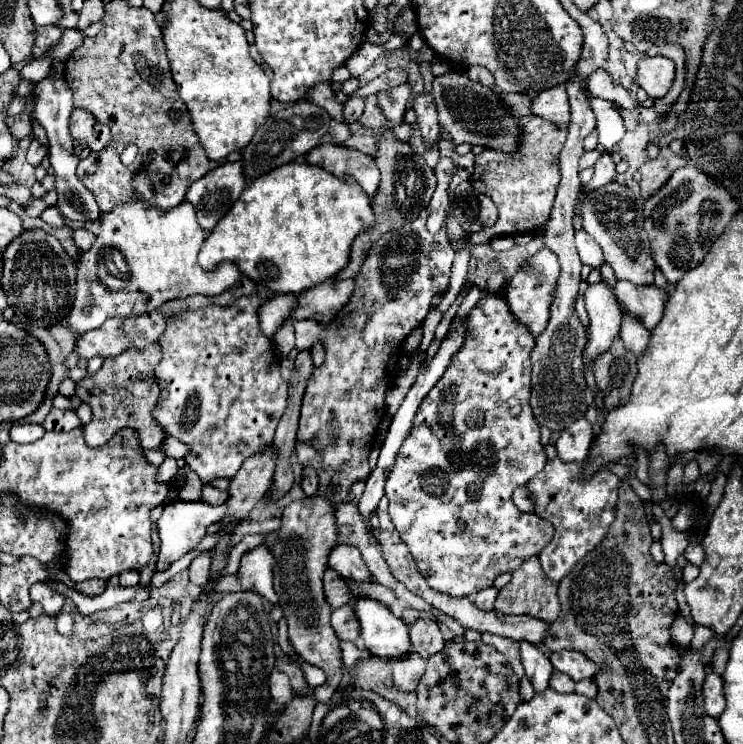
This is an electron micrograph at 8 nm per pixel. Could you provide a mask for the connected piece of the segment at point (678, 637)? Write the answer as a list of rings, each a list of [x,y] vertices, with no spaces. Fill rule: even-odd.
[[[678,615],[678,619],[672,623],[672,641],[674,641],[674,645],[686,647],[686,645],[690,645],[692,637],[694,637],[694,625],[688,623],[688,619],[684,615]]]

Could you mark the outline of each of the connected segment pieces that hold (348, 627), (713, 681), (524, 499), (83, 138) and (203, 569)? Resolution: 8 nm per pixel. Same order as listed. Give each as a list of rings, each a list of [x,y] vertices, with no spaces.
[[[350,603],[332,613],[332,629],[336,631],[338,639],[342,639],[342,641],[356,641],[360,627],[358,627],[358,621],[354,617]]]
[[[708,673],[706,675],[706,681],[704,681],[704,687],[702,687],[702,693],[704,693],[704,705],[706,705],[706,713],[712,715],[712,717],[720,717],[720,713],[724,711],[724,705],[726,705],[726,699],[724,699],[724,691],[722,691],[722,675],[718,673]]]
[[[518,487],[514,491],[514,505],[520,509],[520,511],[534,511],[534,503],[528,499],[528,493],[524,487]]]
[[[74,109],[70,117],[70,133],[74,141],[84,143],[90,151],[100,151],[110,143],[110,129],[94,121],[92,113],[84,109]]]
[[[200,553],[192,559],[190,569],[190,581],[196,585],[206,585],[210,579],[210,555],[208,553]]]

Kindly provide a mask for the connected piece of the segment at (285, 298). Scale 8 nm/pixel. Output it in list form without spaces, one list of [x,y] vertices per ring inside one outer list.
[[[272,293],[268,299],[262,301],[258,309],[258,319],[260,319],[260,329],[268,339],[274,339],[276,331],[288,323],[294,321],[294,307],[298,303],[302,293],[288,293],[288,295],[278,295]]]

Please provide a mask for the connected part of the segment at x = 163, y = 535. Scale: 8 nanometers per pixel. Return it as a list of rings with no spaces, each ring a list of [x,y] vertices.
[[[174,501],[164,507],[162,517],[158,519],[158,533],[160,533],[160,551],[156,569],[166,571],[174,561],[198,549],[202,539],[206,537],[206,529],[212,523],[218,523],[226,515],[226,503],[210,505],[206,501]]]

